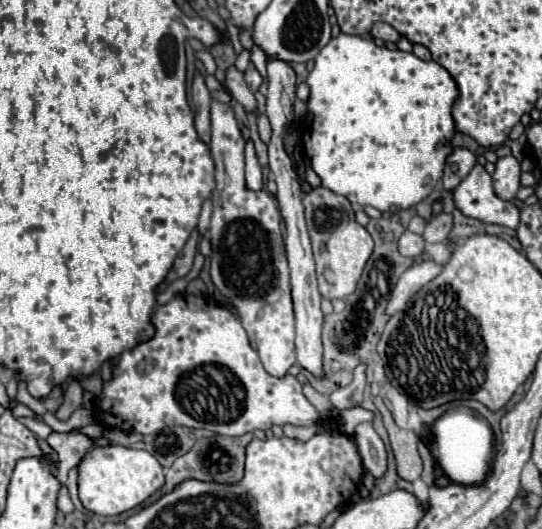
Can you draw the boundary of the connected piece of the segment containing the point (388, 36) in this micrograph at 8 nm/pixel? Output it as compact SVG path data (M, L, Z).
M385 22L373 24L369 36L381 38L381 40L385 40L385 42L399 42L399 38L401 38L401 34L399 34L393 26L389 26L389 24L385 24Z

